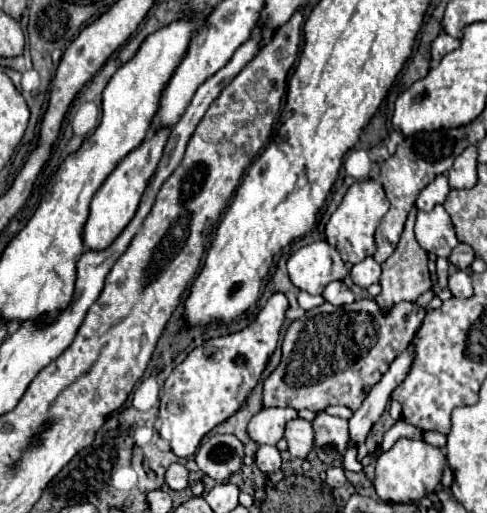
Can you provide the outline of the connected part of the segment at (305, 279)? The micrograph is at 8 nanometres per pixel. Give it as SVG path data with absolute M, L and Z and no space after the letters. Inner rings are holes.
M313 242L291 254L287 260L291 282L309 294L321 294L333 280L343 280L347 268L329 242Z

